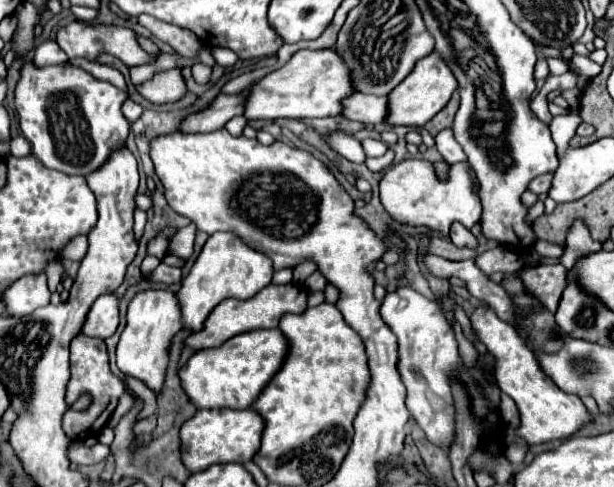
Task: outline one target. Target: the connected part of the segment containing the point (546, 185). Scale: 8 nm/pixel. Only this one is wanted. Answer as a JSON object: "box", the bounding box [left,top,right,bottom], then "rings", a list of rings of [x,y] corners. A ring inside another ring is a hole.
{"box":[528,175,552,195],"rings":[[[540,175],[540,177],[532,179],[532,183],[530,183],[528,189],[530,189],[532,193],[536,193],[536,195],[548,193],[548,189],[550,189],[550,181],[552,181],[552,175]]]}

